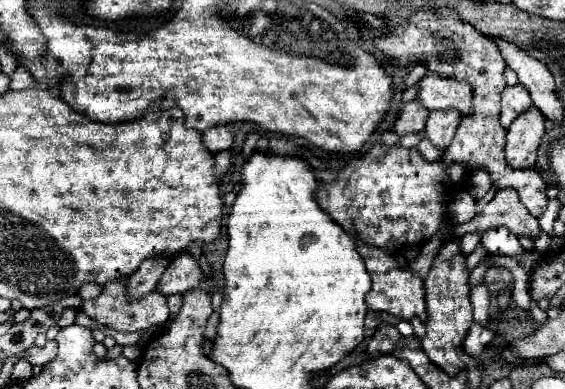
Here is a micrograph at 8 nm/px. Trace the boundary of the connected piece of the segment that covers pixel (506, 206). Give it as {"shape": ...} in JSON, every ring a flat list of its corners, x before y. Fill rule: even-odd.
{"shape":[[512,187,500,189,496,197,484,207,480,215,476,215,470,223,456,225,454,233,462,236,470,231,486,231,490,227,508,227,516,235,528,235,530,239,536,239,536,233,540,231,538,219,528,213,526,207,522,207,518,193]]}

